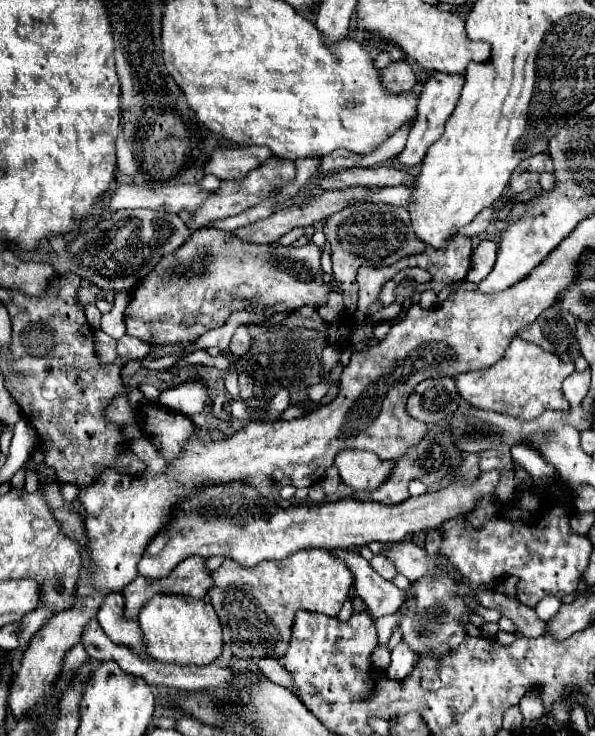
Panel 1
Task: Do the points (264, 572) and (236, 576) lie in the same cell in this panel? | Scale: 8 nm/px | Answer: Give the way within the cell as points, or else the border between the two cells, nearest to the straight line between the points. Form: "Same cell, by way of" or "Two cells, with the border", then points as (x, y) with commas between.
Same cell, by way of (249, 575)

